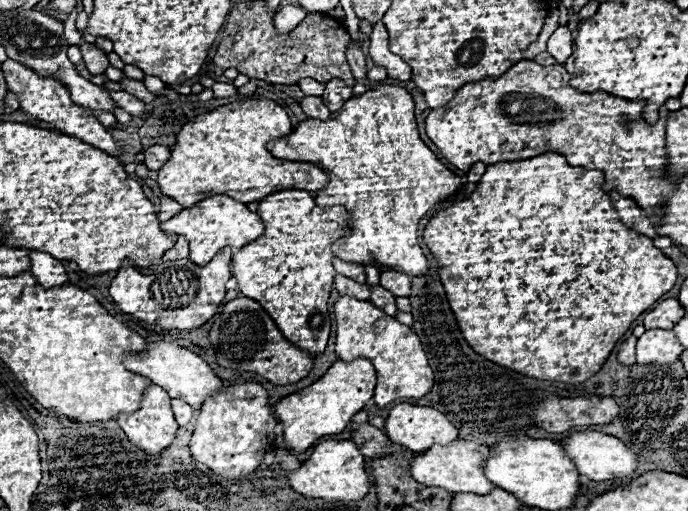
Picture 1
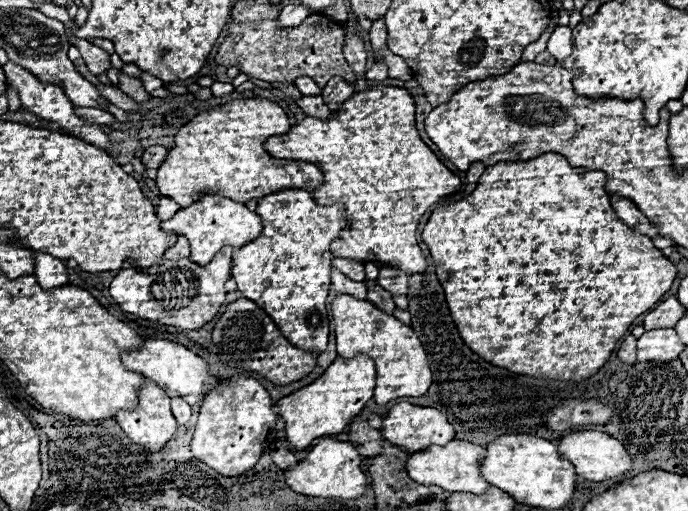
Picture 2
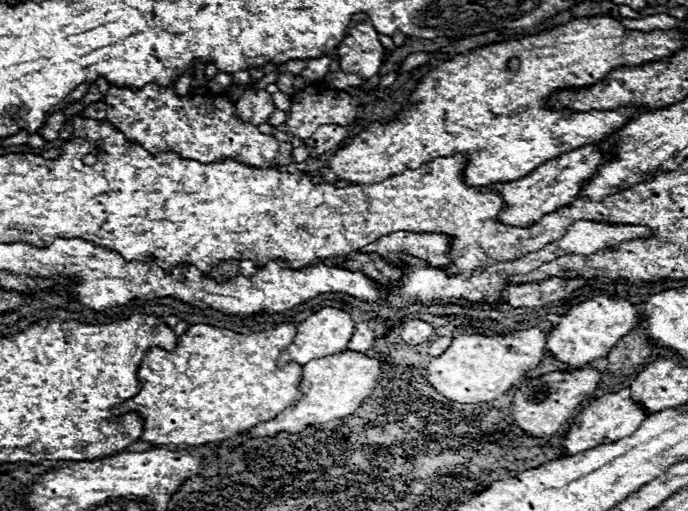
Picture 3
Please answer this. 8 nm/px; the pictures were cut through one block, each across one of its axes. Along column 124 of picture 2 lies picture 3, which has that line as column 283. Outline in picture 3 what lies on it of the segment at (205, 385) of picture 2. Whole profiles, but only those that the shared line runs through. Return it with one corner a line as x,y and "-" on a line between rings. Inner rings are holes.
322,308
322,310
314,312
310,318
306,318
304,322
300,322
296,326
294,342
286,348
286,352
282,352
282,358
280,358
278,366
284,366
288,362
296,362
296,364
304,366
310,360
344,352
344,348
350,342
352,334
354,334
354,322
352,322
352,318
350,318
348,312
336,310
336,308

